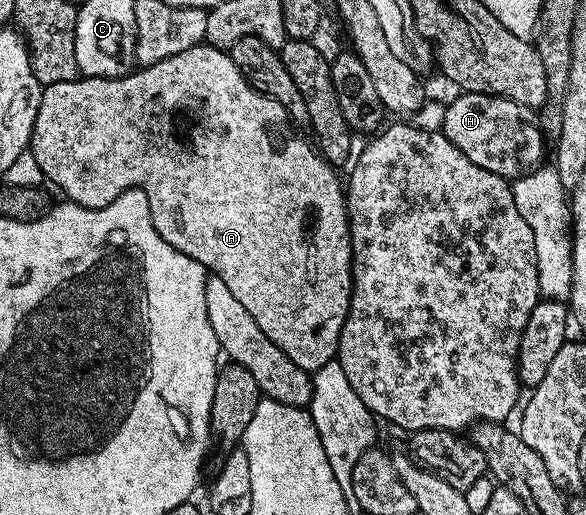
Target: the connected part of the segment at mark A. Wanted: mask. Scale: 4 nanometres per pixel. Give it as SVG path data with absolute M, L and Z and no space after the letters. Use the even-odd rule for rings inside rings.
M201 44L194 48L186 48L186 52L178 52L174 56L170 56L166 60L162 60L158 64L143 66L133 69L132 73L124 75L123 78L85 78L83 76L74 79L72 82L63 82L62 84L50 84L43 87L40 91L40 103L38 104L38 116L34 120L34 128L32 129L32 140L30 143L30 158L36 161L36 166L65 194L69 203L77 206L85 206L88 210L97 210L98 208L106 208L106 204L110 204L114 200L118 200L118 196L122 196L122 192L127 190L141 190L146 192L146 200L148 201L148 209L154 215L156 231L158 236L162 236L162 240L166 240L166 244L170 244L178 252L182 252L186 256L190 256L198 264L202 264L205 271L211 272L215 277L222 280L222 284L226 284L226 288L230 288L230 292L242 303L242 308L246 308L246 312L250 312L250 316L254 316L254 324L258 324L258 328L262 328L262 332L266 332L268 339L278 348L282 348L282 352L286 352L286 356L290 356L290 360L294 360L294 364L298 364L298 368L313 372L322 368L328 361L337 357L340 349L340 333L344 327L344 321L348 315L348 308L352 304L352 241L350 240L350 230L348 228L348 203L346 201L346 190L336 179L337 171L324 158L320 157L315 145L307 137L304 138L288 138L281 146L275 146L272 138L268 135L268 130L272 130L275 126L280 126L283 122L289 121L288 113L282 108L282 104L278 104L273 98L268 98L264 94L259 94L247 80L238 72L238 68L232 62L231 53L219 50L216 46ZM312 210L316 210L316 226L320 231L313 236L312 242L316 247L313 248L312 254L308 251L308 234L304 231L304 225L308 222Z

